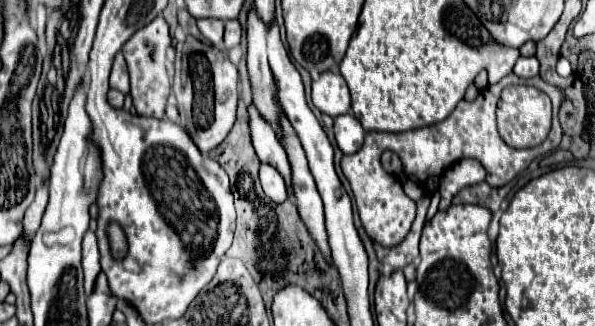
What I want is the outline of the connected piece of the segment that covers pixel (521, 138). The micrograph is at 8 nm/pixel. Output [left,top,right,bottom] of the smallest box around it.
[496,85,551,148]

